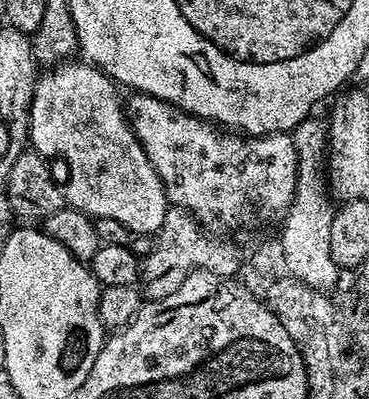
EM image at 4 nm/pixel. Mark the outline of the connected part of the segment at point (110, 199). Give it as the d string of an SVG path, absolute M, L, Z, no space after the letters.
M70 59L52 66L37 79L29 116L29 144L46 159L62 157L65 160L69 168L69 182L64 182L63 188L66 202L72 208L88 213L94 219L115 219L134 235L153 235L163 223L167 208L165 185L155 167L151 167L151 159L147 159L139 139L134 135L117 92L119 89L113 78L84 60Z

